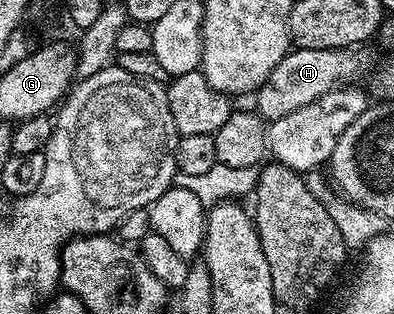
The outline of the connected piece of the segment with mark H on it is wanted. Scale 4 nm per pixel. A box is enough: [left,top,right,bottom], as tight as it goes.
[256,47,373,122]

